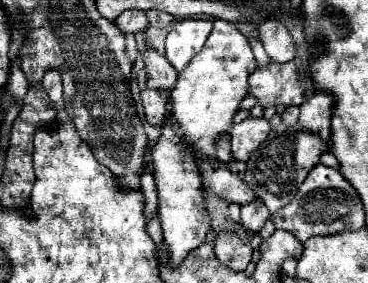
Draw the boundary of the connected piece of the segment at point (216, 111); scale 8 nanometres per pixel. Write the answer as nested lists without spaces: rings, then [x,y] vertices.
[[[215,19],[213,31],[203,49],[179,73],[169,99],[169,121],[161,127],[161,137],[151,149],[153,177],[159,195],[159,221],[167,247],[167,265],[177,267],[211,233],[211,215],[203,199],[203,179],[199,161],[217,163],[217,139],[231,131],[233,117],[247,97],[247,79],[257,61],[247,37],[229,21]]]

